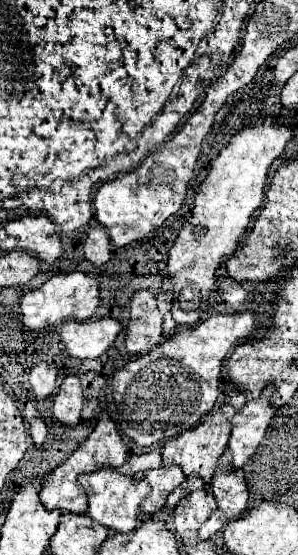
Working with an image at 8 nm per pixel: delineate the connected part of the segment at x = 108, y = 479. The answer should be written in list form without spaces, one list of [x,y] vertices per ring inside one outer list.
[[[100,469],[100,471],[88,473],[88,475],[80,475],[78,481],[86,489],[88,499],[90,499],[88,517],[92,517],[94,521],[98,521],[114,531],[120,531],[120,533],[128,533],[128,531],[136,529],[138,515],[140,515],[140,503],[148,495],[148,483],[134,481],[134,477],[122,475],[116,469]]]

